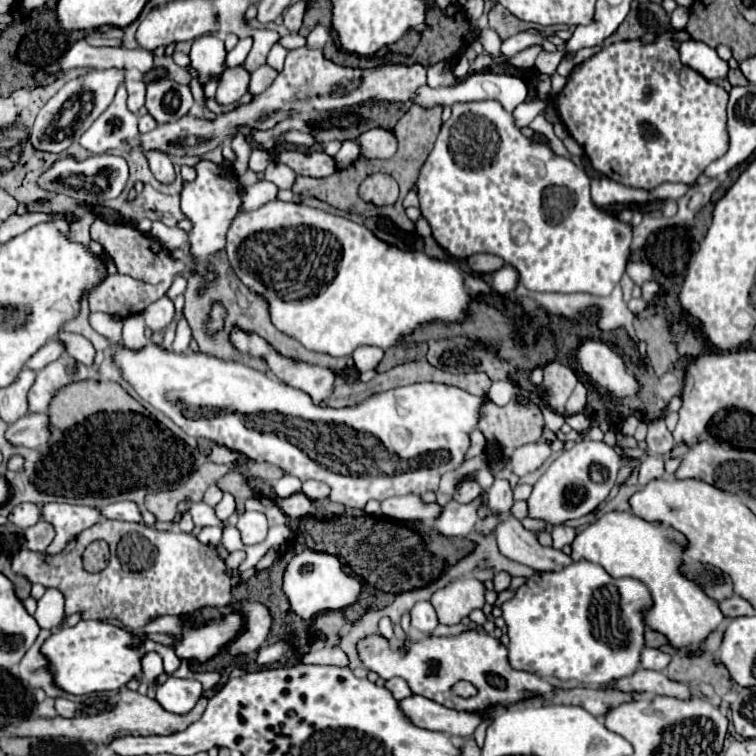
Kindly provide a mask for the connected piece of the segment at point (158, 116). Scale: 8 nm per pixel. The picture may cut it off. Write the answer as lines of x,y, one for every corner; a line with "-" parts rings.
161,78
147,84
147,112
159,122
181,120
193,106
193,94
187,86
179,86
171,78

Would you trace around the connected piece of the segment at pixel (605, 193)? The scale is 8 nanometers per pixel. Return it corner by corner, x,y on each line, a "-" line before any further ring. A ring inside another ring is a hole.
601,176
601,178
591,180
591,198
599,208
605,208
615,202
617,204
631,204
631,202
643,204
649,200
649,192
641,188
629,188
607,176

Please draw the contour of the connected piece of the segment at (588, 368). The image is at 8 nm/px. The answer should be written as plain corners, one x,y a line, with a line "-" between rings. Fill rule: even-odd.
585,340
575,350
575,358
577,358
581,370
585,374
589,374
589,378
595,384
599,384
605,392
609,392
615,398
635,396
639,392
639,388
641,388
641,384
631,374
621,370
621,366
625,366
621,356
617,356
603,342

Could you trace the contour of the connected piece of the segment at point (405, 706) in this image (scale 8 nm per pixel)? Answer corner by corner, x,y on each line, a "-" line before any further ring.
411,694
407,696
407,700
399,700
399,708
415,726
445,732
449,736
471,734
487,716
495,716
499,710
499,708
493,708
485,716
477,716
469,712
451,710
419,694

